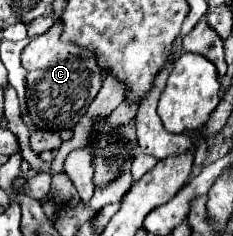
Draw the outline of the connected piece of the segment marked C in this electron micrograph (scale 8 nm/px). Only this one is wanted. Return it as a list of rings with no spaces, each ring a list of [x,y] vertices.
[[[56,22],[46,34],[36,36],[22,50],[22,66],[26,68],[28,116],[40,130],[52,132],[72,130],[80,122],[106,76],[106,72],[96,66],[92,52],[86,52],[76,44],[62,42],[60,34],[62,28],[60,22]]]

